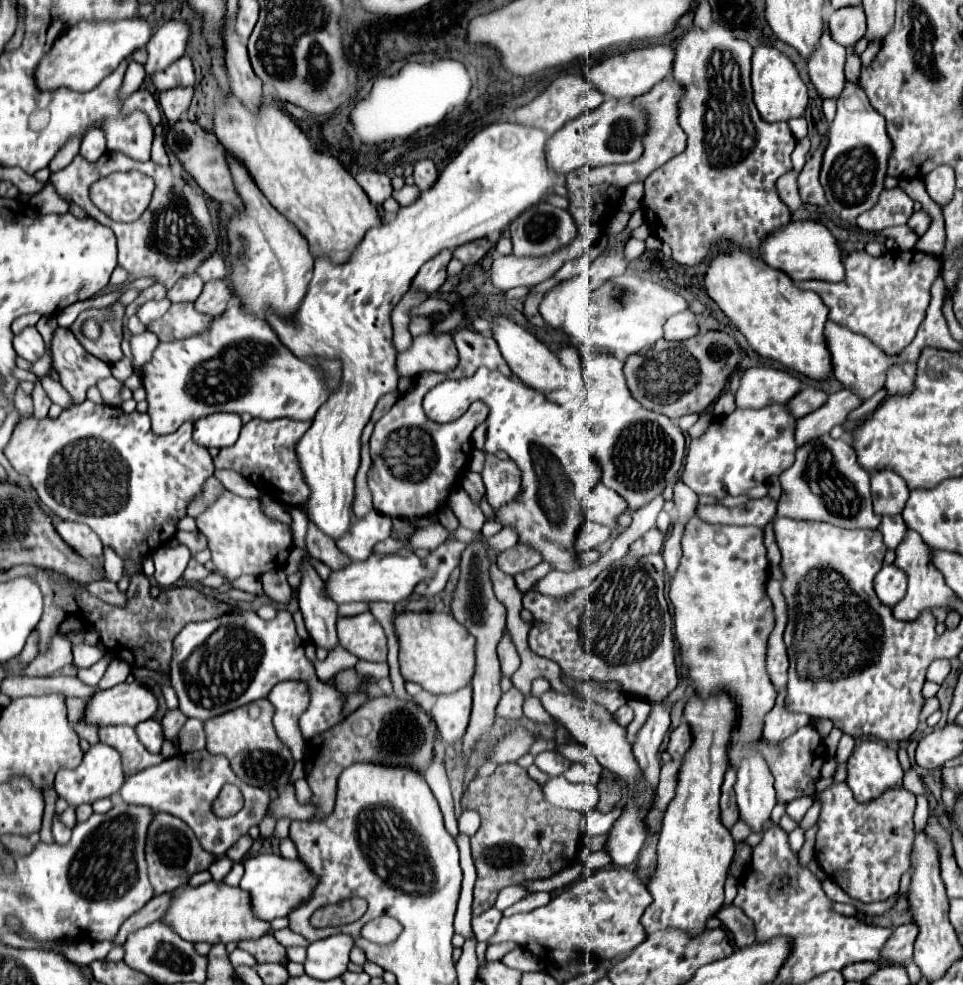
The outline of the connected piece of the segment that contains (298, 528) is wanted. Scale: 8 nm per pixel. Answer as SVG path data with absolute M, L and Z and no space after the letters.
M292 508L292 518L294 518L294 522L292 522L292 538L294 538L294 544L298 546L298 548L304 548L306 550L306 544L304 544L304 536L306 536L306 528L308 528L308 518L302 514L302 510L300 508Z

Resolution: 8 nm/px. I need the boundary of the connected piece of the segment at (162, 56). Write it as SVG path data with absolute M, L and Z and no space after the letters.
M170 20L158 28L158 32L148 40L148 60L144 70L148 76L166 70L174 60L184 56L188 44L188 24L182 20Z

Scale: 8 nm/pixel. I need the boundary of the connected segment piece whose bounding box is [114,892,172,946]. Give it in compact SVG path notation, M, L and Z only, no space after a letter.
M164 892L160 896L154 896L140 912L136 912L134 916L130 916L122 924L122 928L120 928L120 932L118 932L118 936L116 936L114 942L120 946L120 944L124 944L124 940L126 940L128 934L132 934L132 932L136 932L136 930L140 930L140 928L144 928L144 926L160 920L166 914L166 910L168 910L170 900L172 900L172 892Z

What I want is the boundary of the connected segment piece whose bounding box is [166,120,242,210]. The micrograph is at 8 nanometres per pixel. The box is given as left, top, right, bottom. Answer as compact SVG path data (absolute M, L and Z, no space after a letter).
M178 120L170 126L170 130L166 134L166 146L172 150L172 154L184 166L184 170L194 178L194 182L202 188L204 194L208 194L216 202L230 202L236 210L242 208L240 196L234 190L232 176L230 176L230 170L228 170L228 164L226 164L224 146L220 144L220 140L212 132L202 130L196 122Z

